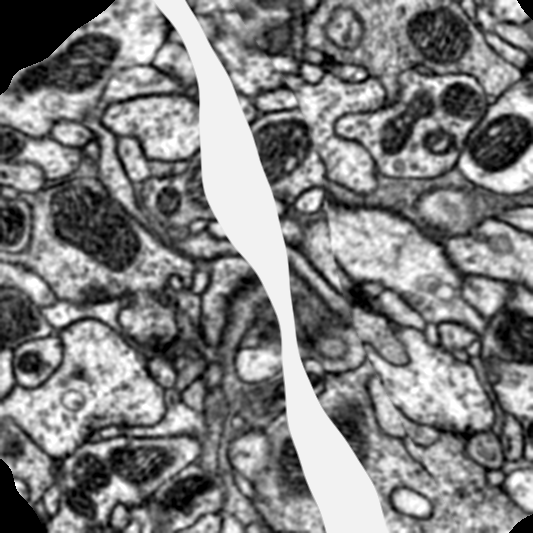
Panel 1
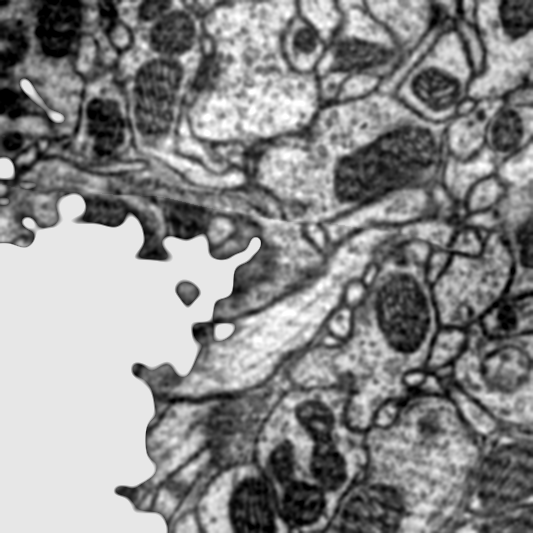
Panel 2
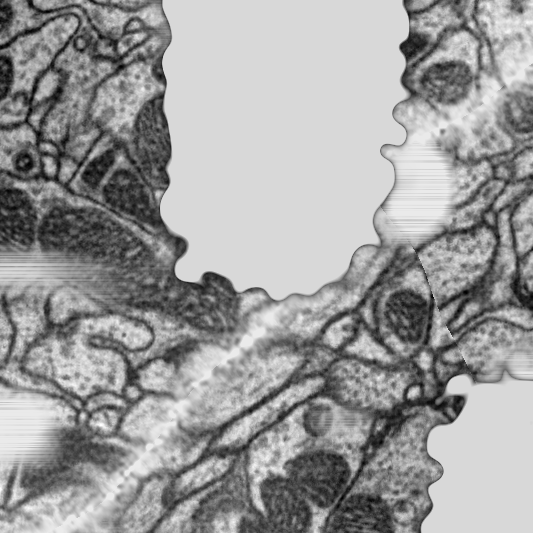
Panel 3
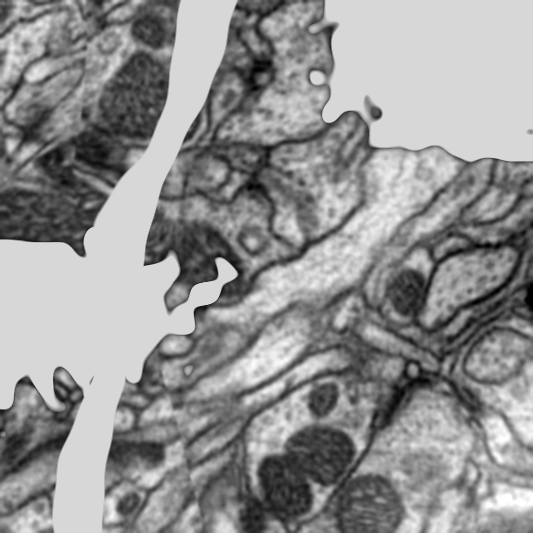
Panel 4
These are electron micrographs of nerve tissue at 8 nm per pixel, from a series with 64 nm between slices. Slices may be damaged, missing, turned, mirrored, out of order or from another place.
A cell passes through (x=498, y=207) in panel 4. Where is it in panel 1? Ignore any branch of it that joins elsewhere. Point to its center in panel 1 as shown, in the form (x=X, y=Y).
(x=55, y=160)

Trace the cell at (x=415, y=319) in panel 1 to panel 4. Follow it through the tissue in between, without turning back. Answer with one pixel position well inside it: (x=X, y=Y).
(x=174, y=342)

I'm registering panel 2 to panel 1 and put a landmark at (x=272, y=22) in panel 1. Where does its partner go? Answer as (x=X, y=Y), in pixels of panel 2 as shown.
(x=475, y=377)

